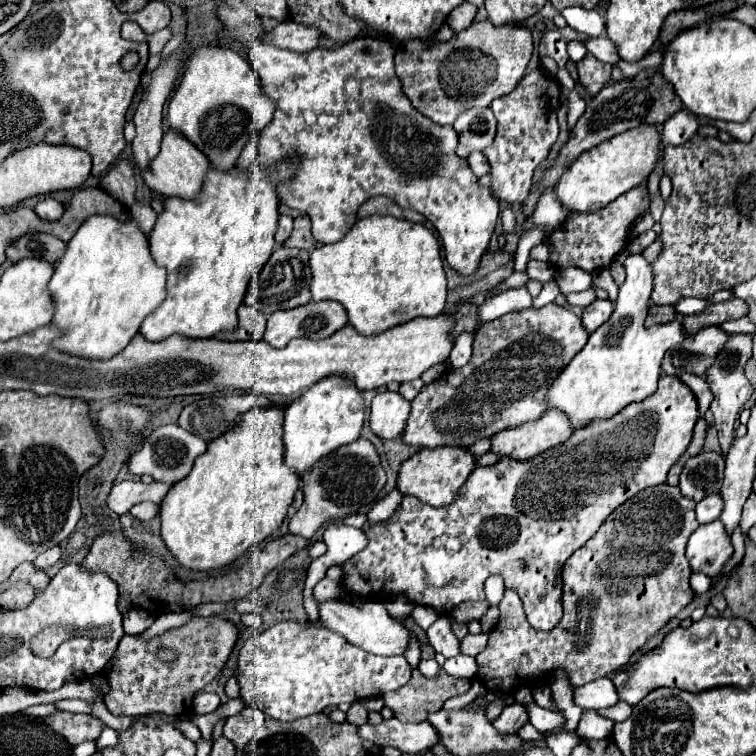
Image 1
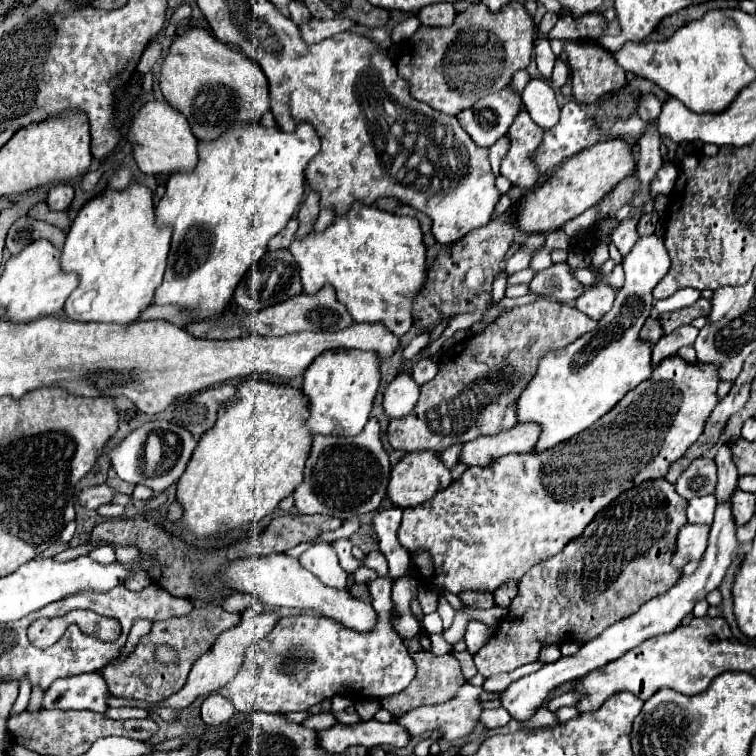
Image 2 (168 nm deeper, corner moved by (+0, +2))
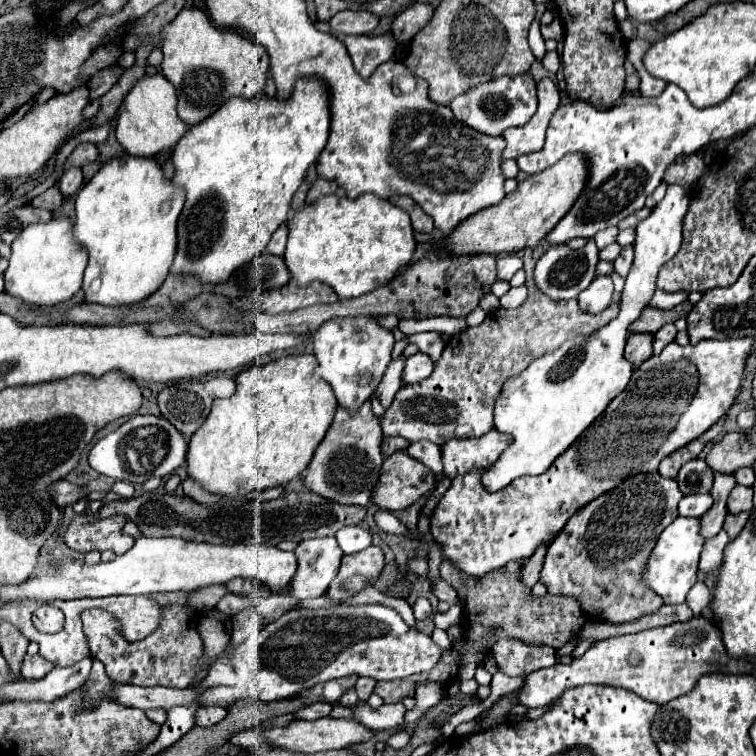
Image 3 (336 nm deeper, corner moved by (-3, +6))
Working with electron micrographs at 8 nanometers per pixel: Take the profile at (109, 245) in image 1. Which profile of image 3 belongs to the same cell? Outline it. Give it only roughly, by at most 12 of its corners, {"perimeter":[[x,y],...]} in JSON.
{"perimeter":[[124,152],[76,196],[86,302],[162,286],[186,192]]}

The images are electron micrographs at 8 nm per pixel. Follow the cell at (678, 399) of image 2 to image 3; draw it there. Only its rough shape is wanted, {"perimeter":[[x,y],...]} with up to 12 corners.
{"perimeter":[[754,336],[670,342],[546,474],[454,478],[430,518],[470,576],[728,414]]}

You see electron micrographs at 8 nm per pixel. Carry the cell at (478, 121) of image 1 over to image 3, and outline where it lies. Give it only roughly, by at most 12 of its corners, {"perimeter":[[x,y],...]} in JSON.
{"perimeter":[[530,74],[500,76],[450,102],[454,118],[490,136],[536,110]]}

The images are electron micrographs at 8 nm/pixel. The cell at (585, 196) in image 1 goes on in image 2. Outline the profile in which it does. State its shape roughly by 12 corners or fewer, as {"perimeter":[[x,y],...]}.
{"perimeter":[[635,146],[581,150],[517,204],[525,234],[559,230],[635,174]]}

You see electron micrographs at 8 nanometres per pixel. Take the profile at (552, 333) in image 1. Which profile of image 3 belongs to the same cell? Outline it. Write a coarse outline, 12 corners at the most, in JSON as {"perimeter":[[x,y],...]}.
{"perimeter":[[534,292],[450,336],[380,418],[410,442],[492,430],[502,384],[618,316]]}

